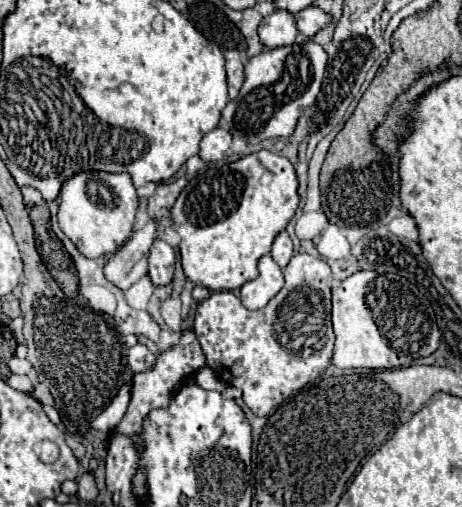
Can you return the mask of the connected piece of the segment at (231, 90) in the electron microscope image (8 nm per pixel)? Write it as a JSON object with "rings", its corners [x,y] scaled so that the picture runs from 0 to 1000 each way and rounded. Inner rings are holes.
{"rings":[[[489,99],[485,114],[489,114],[489,150],[494,150],[494,189],[498,197],[506,197],[528,162],[528,126],[519,118],[515,99]]]}

